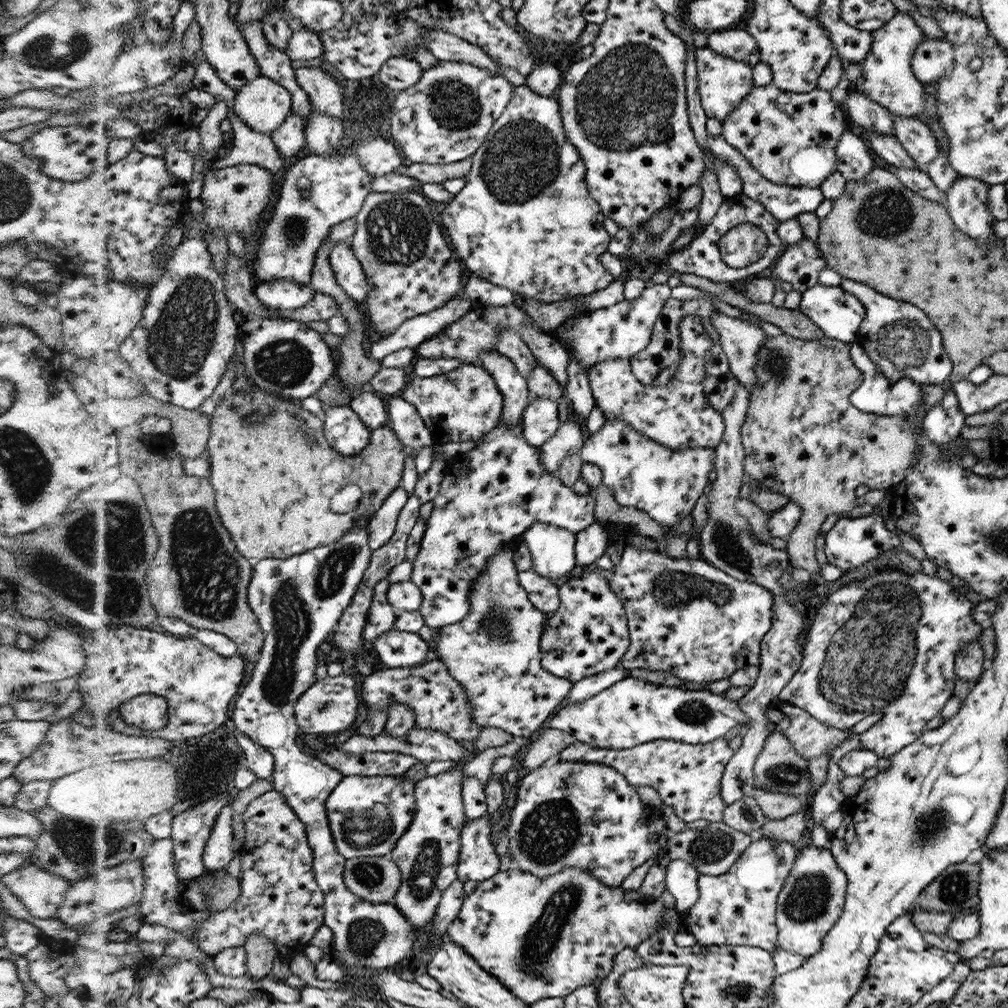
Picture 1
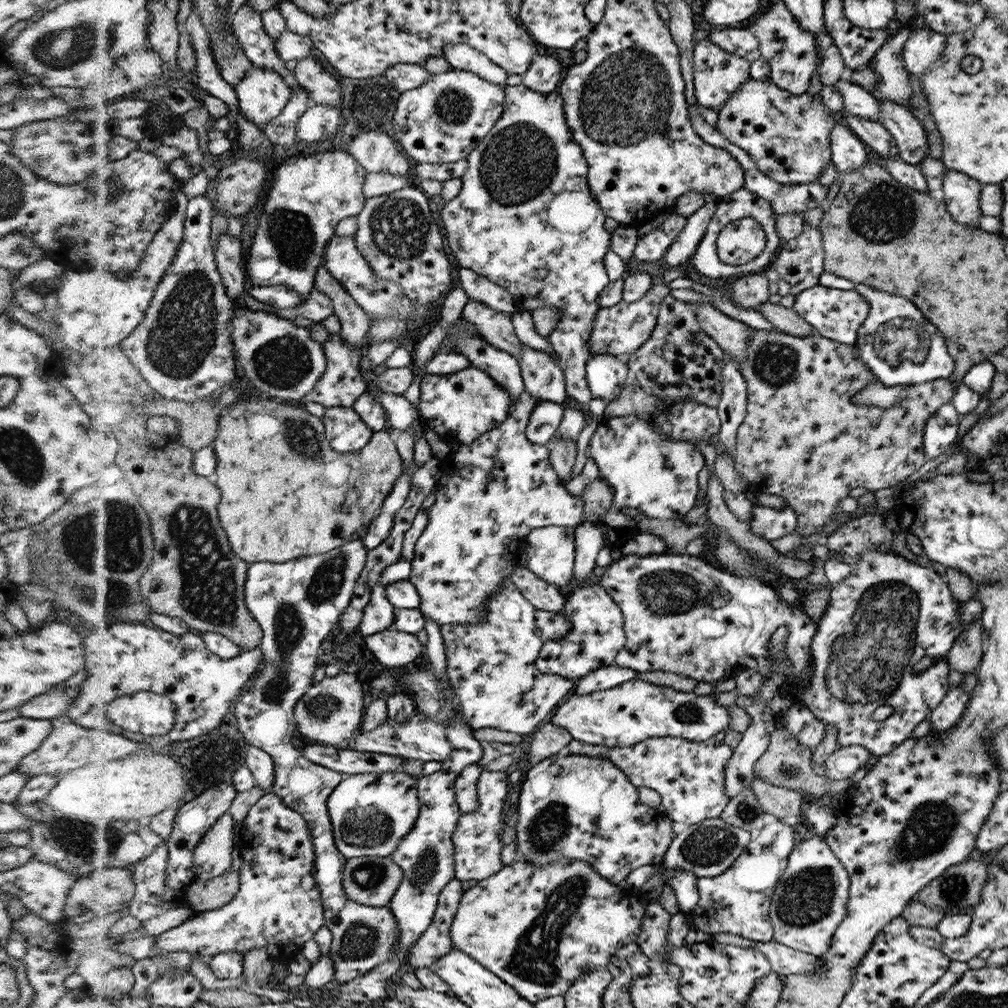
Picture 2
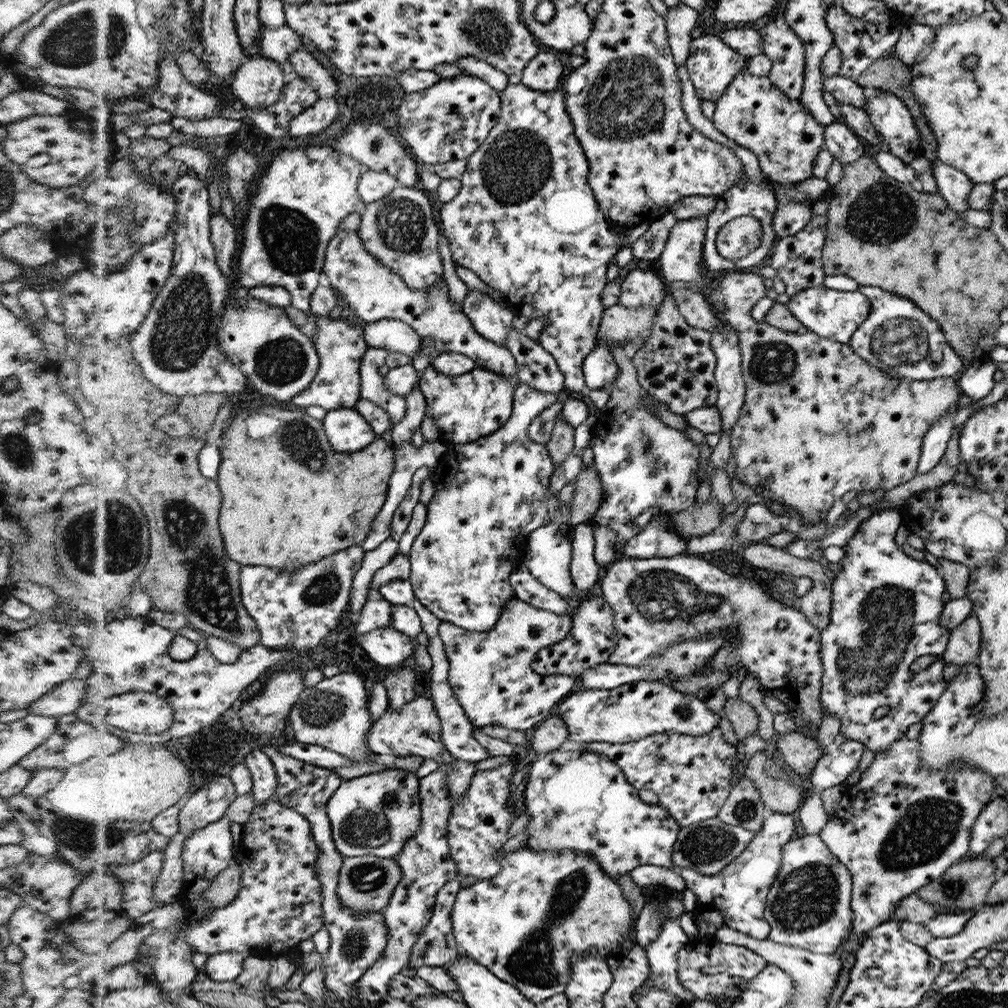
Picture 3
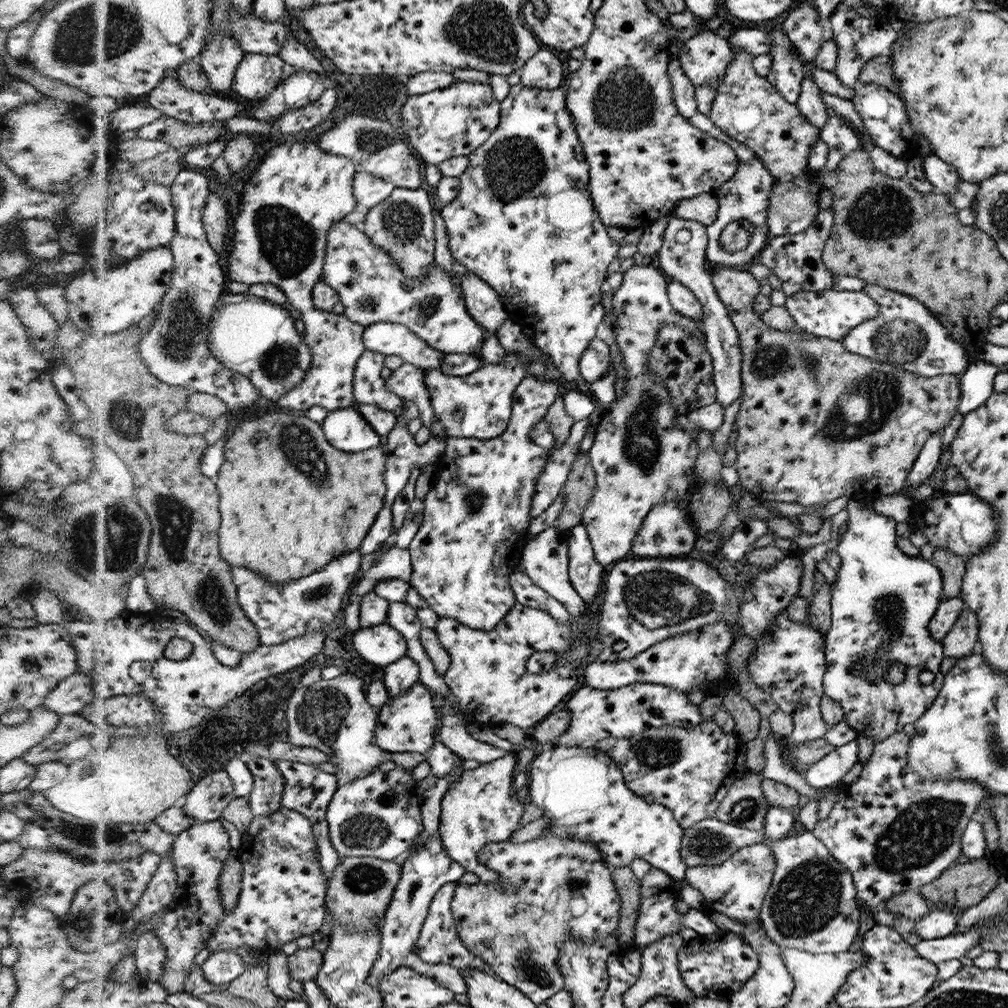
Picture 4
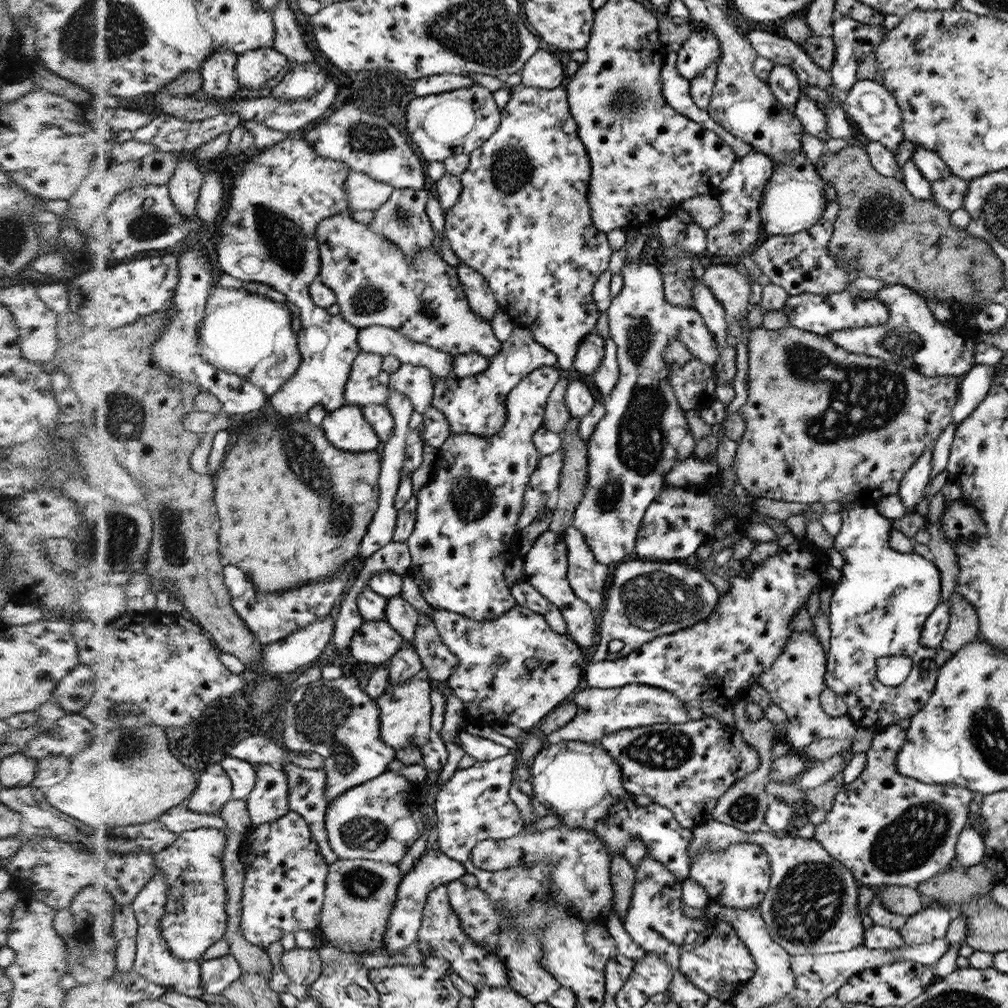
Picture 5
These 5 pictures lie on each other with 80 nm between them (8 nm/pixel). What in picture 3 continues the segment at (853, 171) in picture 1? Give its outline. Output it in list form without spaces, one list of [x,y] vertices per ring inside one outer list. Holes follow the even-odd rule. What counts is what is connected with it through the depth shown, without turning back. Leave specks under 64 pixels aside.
[[[836,120],[824,128],[824,140],[825,149],[843,166],[856,162],[865,154],[865,143],[841,120]]]

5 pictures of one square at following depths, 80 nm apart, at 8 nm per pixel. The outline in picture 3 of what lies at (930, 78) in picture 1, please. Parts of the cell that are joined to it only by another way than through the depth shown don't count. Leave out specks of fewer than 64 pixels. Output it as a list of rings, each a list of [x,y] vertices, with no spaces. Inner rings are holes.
[[[912,24],[908,28],[903,27],[899,41],[895,44],[895,56],[905,65],[913,64],[923,58],[929,50],[931,42],[936,38],[934,27],[923,24]]]

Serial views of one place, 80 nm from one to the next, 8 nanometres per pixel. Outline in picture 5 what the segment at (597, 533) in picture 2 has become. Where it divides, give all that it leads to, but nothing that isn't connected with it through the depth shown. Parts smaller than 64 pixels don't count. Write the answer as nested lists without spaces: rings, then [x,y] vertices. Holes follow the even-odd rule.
[[[574,525],[564,531],[567,544],[567,579],[575,592],[592,611],[600,610],[608,582],[608,565],[601,563],[581,530]]]

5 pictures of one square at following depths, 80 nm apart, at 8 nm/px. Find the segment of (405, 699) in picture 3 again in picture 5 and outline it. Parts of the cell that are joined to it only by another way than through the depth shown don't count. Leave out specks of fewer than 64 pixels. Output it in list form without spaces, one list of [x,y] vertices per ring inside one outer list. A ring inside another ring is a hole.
[[[404,639],[404,645],[388,662],[387,669],[389,683],[391,684],[398,684],[413,676],[423,674],[423,662],[419,654],[416,654],[414,643],[407,642],[407,639]]]

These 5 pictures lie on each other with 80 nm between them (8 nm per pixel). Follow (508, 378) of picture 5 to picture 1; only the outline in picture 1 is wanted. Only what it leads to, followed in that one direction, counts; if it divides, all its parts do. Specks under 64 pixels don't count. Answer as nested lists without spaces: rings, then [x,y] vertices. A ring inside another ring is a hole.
[[[462,365],[428,378],[411,376],[400,398],[417,408],[438,446],[446,442],[479,441],[499,425],[504,406],[503,392],[492,374],[473,365]]]

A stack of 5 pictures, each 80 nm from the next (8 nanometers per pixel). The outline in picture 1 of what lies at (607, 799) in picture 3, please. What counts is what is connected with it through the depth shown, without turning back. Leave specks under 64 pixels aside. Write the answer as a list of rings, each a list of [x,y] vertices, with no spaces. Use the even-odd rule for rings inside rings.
[[[555,759],[531,770],[527,775],[520,778],[519,781],[520,787],[518,788],[516,796],[517,802],[512,810],[512,816],[510,816],[510,826],[508,826],[506,830],[506,835],[508,835],[510,839],[508,853],[512,857],[512,861],[518,863],[520,871],[526,871],[540,879],[544,879],[552,877],[552,875],[558,875],[558,873],[562,873],[562,871],[568,869],[568,867],[578,867],[584,871],[588,871],[588,874],[600,880],[600,883],[604,883],[606,886],[612,888],[619,888],[624,878],[629,876],[632,870],[635,870],[638,866],[642,866],[644,862],[652,860],[652,857],[660,855],[666,849],[666,842],[668,842],[668,838],[664,836],[664,834],[668,832],[666,821],[662,820],[662,818],[660,818],[660,820],[656,818],[656,820],[650,822],[650,816],[646,816],[646,810],[648,810],[648,814],[650,814],[652,810],[646,808],[646,806],[640,802],[638,792],[636,792],[637,788],[634,788],[634,786],[627,781],[627,777],[620,774],[620,771],[608,765],[598,764],[596,762],[574,762],[573,760],[570,762],[562,762],[559,759]]]

